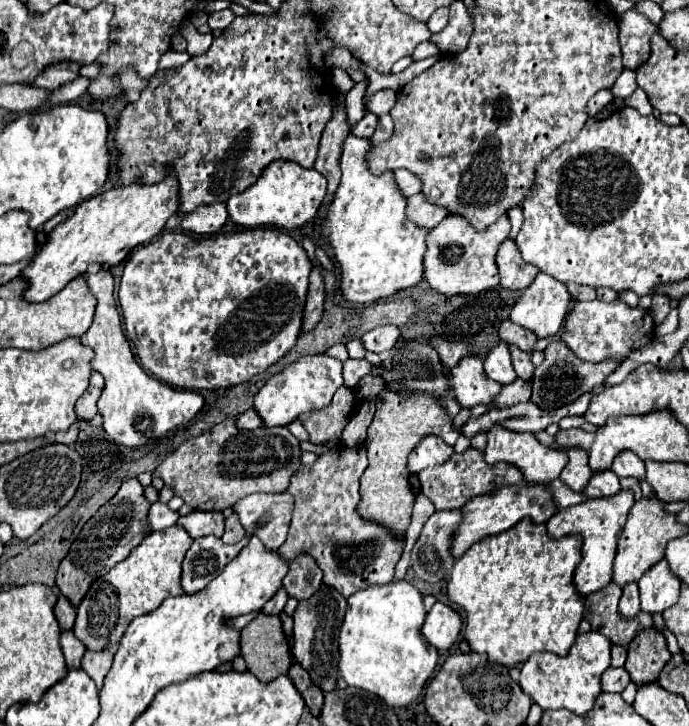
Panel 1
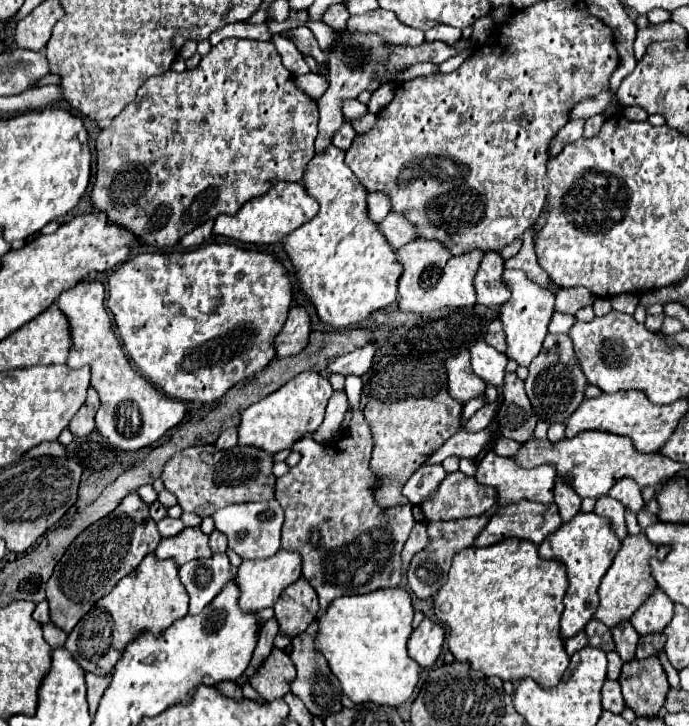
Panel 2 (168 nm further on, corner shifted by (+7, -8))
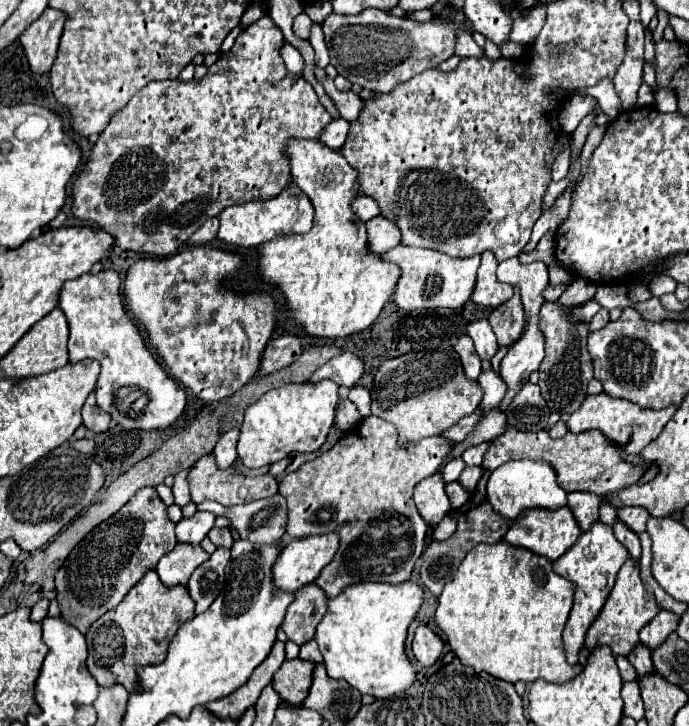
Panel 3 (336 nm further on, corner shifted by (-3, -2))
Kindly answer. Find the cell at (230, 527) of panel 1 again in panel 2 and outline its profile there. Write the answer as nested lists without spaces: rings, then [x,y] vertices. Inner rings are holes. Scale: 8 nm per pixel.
[[[215,529],[215,531],[209,535],[209,547],[211,547],[213,553],[223,553],[223,551],[227,549],[227,539],[225,539],[225,535]]]

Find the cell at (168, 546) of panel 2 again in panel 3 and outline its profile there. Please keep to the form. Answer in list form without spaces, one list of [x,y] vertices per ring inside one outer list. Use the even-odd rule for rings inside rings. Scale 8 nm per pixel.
[[[177,543],[175,549],[159,561],[157,575],[165,587],[187,585],[191,573],[207,559],[209,555],[199,545],[179,545]]]

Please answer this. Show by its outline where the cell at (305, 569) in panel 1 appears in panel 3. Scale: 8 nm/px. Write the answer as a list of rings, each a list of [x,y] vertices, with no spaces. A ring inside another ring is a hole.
[[[313,583],[295,593],[295,601],[287,609],[283,631],[289,641],[303,645],[313,639],[315,627],[327,611],[327,595]]]

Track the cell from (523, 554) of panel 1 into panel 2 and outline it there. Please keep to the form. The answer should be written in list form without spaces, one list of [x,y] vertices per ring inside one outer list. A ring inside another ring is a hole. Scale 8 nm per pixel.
[[[505,539],[489,547],[469,547],[453,557],[447,583],[435,599],[435,615],[449,625],[449,649],[457,661],[467,661],[485,675],[497,675],[503,681],[531,677],[541,685],[557,685],[569,665],[559,619],[563,613],[563,595],[567,591],[565,567],[557,559],[541,559],[537,545],[525,539]]]

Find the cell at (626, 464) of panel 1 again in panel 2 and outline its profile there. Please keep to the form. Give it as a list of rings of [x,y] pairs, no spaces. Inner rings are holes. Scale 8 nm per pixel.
[[[623,477],[619,479],[613,489],[609,491],[611,497],[615,497],[617,501],[621,501],[625,507],[629,507],[633,513],[639,513],[641,507],[643,507],[643,495],[641,495],[641,487],[629,479],[629,477]]]

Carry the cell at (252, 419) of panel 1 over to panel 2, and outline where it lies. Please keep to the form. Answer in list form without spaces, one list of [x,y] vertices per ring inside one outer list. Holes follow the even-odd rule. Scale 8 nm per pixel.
[[[229,427],[229,429],[225,429],[225,431],[219,435],[219,439],[217,439],[215,445],[221,447],[221,449],[235,447],[235,445],[237,445],[237,427]]]

